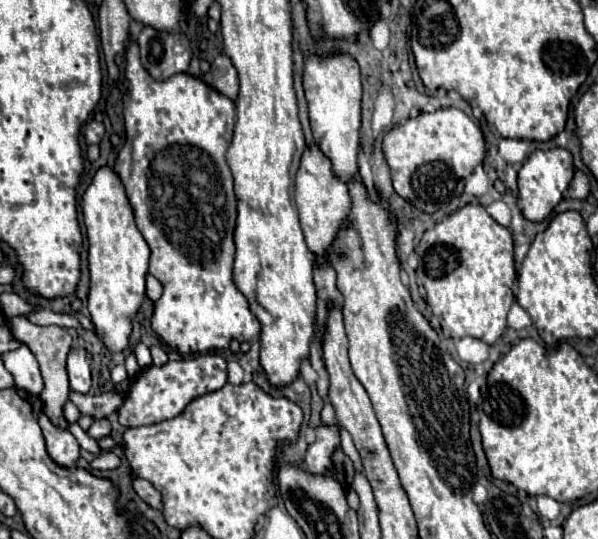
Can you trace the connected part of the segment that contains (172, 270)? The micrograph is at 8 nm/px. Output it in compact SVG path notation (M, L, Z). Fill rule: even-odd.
M133 39L125 53L123 117L135 117L125 123L133 157L129 159L129 173L125 173L125 161L115 163L113 169L125 185L127 197L135 211L137 227L151 247L149 273L163 285L163 295L155 303L151 319L153 331L183 355L227 349L231 339L237 339L239 343L249 341L251 337L259 335L261 325L249 311L247 299L235 287L231 275L235 255L233 231L237 217L237 199L233 193L233 175L225 161L225 153L233 135L235 103L229 101L229 97L217 93L217 89L187 73L175 75L175 79L169 81L153 81L139 61L137 41ZM171 101L177 101L177 115L171 113Z

